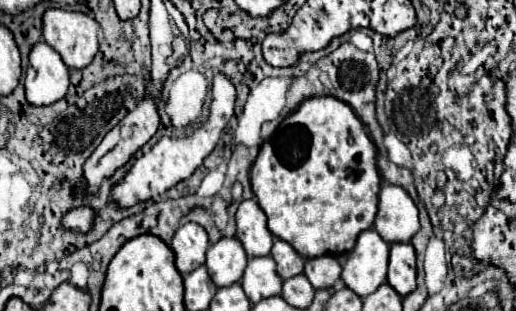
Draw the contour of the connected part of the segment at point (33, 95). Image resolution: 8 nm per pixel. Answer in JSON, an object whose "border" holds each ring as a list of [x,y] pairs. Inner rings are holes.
{"border":[[[47,42],[33,44],[25,78],[25,94],[29,104],[47,106],[61,100],[69,88],[69,68],[59,52]]]}

